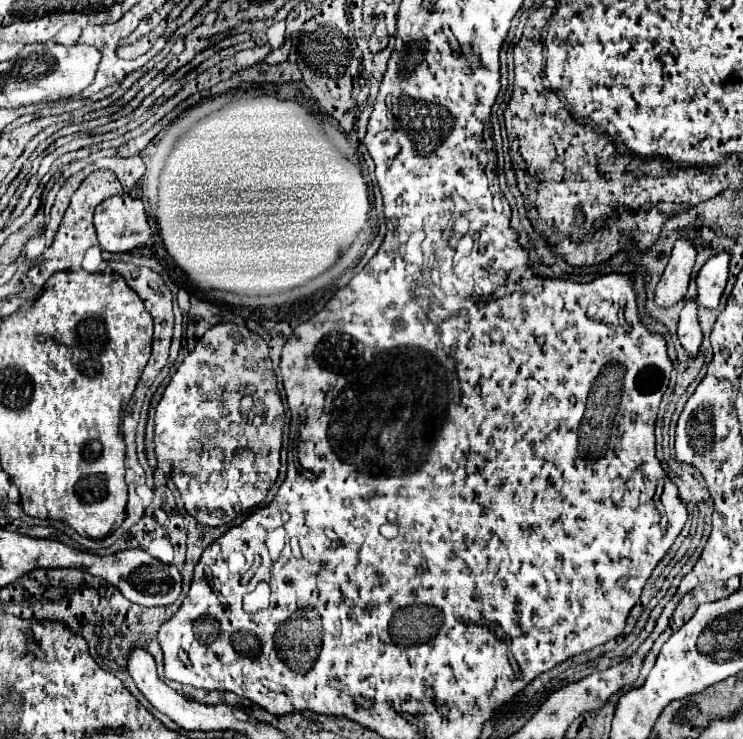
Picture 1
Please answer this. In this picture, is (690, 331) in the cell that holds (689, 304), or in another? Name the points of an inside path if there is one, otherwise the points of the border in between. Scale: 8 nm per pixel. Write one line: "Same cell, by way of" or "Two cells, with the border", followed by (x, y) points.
Same cell, by way of (688, 318)

